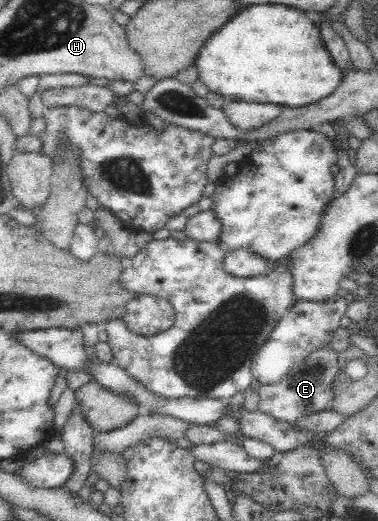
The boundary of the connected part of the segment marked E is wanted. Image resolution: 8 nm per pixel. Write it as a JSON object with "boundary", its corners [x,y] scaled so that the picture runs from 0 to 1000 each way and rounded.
{"boundary":[[[876,666],[839,668],[812,681],[794,706],[759,712],[754,722],[728,737],[693,737],[683,750],[688,768],[683,785],[741,808],[778,814],[828,791],[876,785],[881,768],[881,733],[897,722],[897,679]]]}

